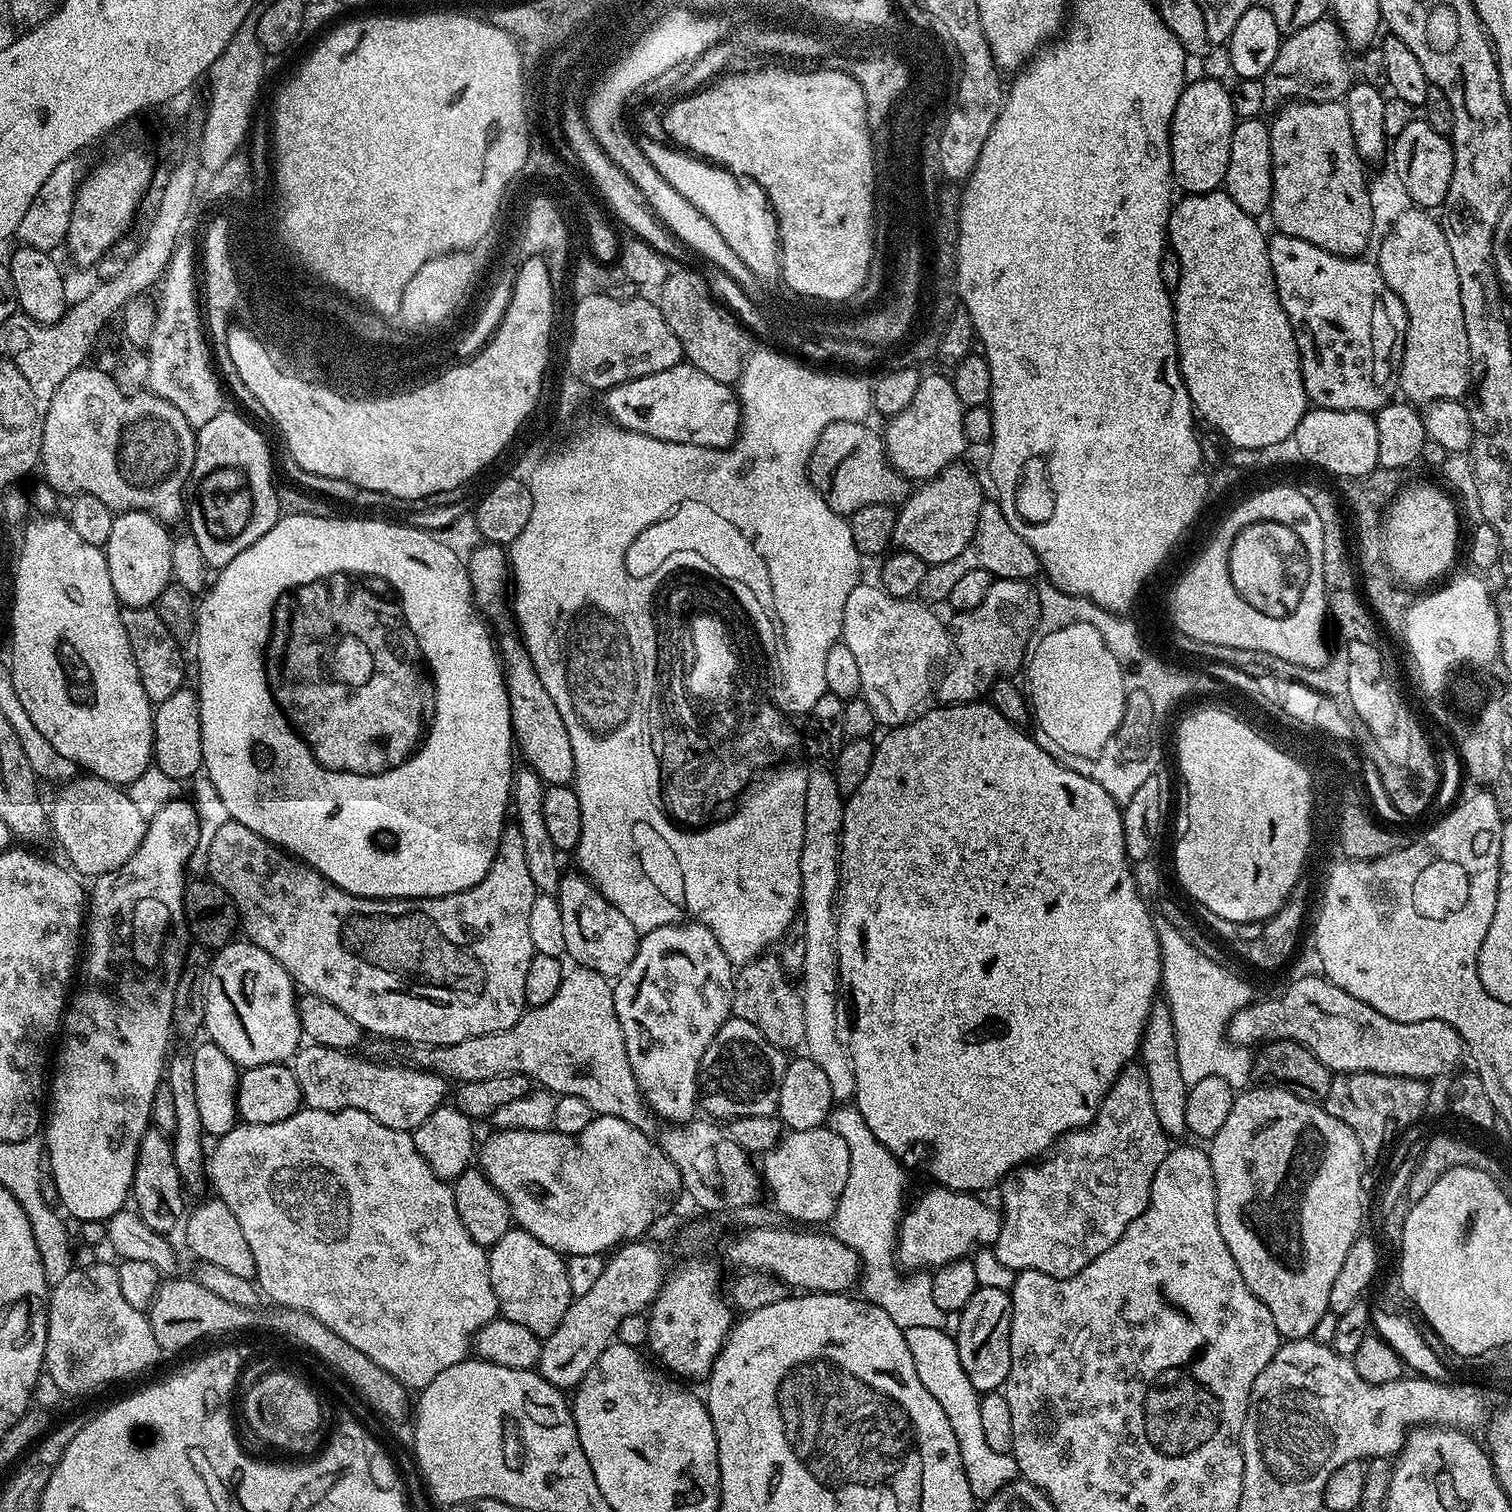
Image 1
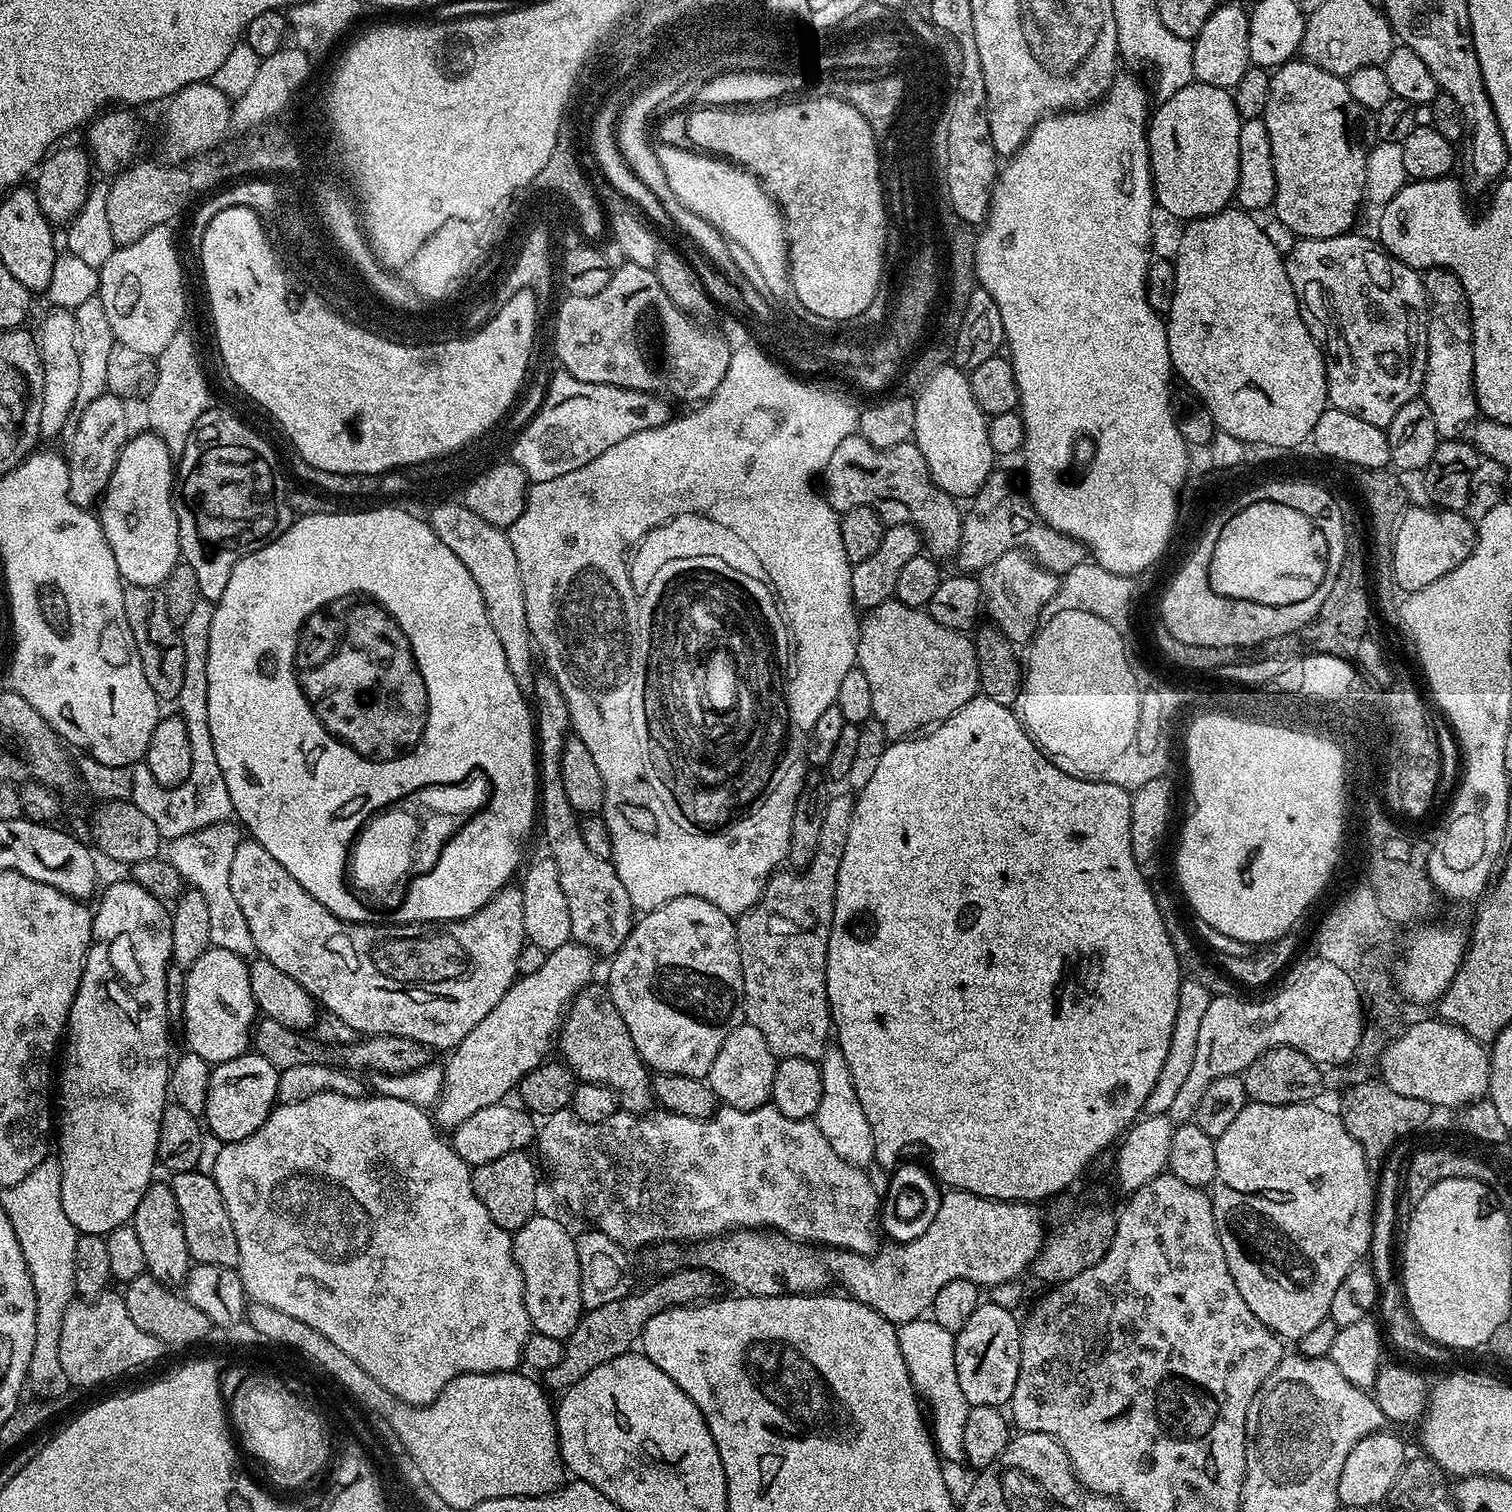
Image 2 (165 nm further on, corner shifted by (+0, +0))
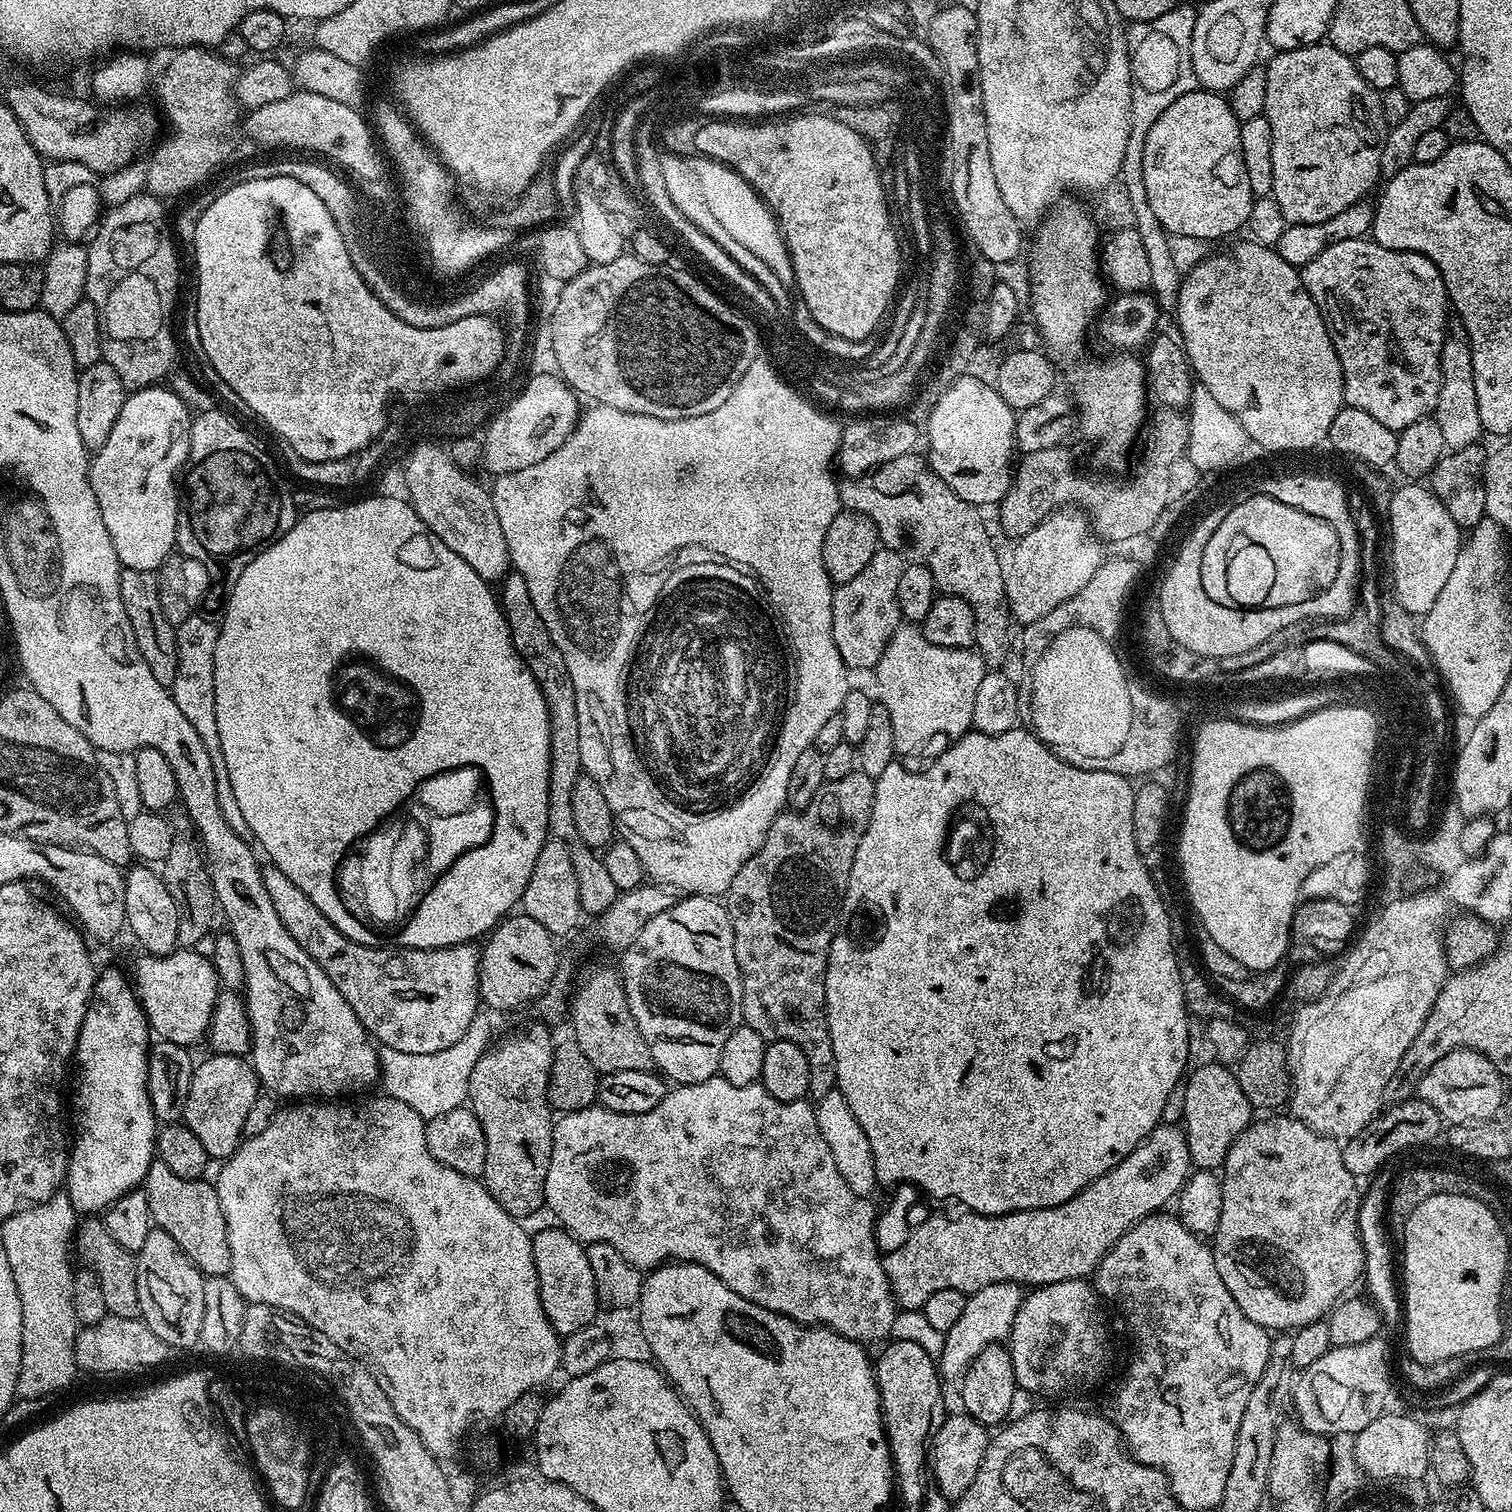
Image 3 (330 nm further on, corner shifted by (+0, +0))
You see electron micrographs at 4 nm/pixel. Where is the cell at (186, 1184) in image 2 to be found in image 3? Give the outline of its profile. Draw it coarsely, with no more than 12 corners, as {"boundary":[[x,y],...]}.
{"boundary":[[153,1159],[142,1185],[155,1227],[205,1277],[231,1273],[222,1202]]}

